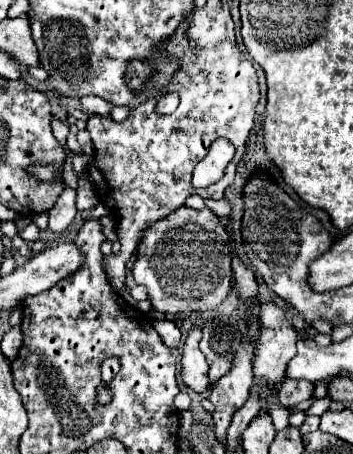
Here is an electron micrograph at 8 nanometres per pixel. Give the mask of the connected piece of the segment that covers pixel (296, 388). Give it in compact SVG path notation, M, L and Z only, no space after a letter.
M285 379L279 387L279 403L287 409L299 405L301 401L307 401L313 397L315 385L311 381L297 381L297 379Z

